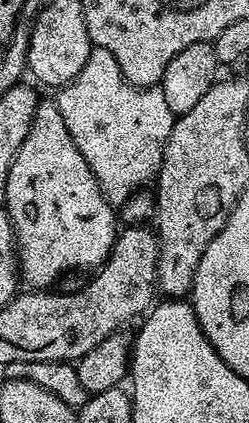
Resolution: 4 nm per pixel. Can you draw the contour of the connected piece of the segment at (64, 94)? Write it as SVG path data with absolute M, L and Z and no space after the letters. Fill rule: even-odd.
M94 46L90 51L84 68L68 85L57 91L56 101L60 108L60 116L64 116L64 124L68 124L68 132L80 148L80 156L88 160L88 168L98 178L100 188L110 205L121 208L133 194L141 191L145 182L153 183L158 177L158 169L162 166L162 157L168 136L172 132L176 115L168 108L164 100L164 92L160 88L143 88L134 86L120 72L120 64L116 64L116 56L104 48ZM138 130L154 130L154 142L146 134Z

